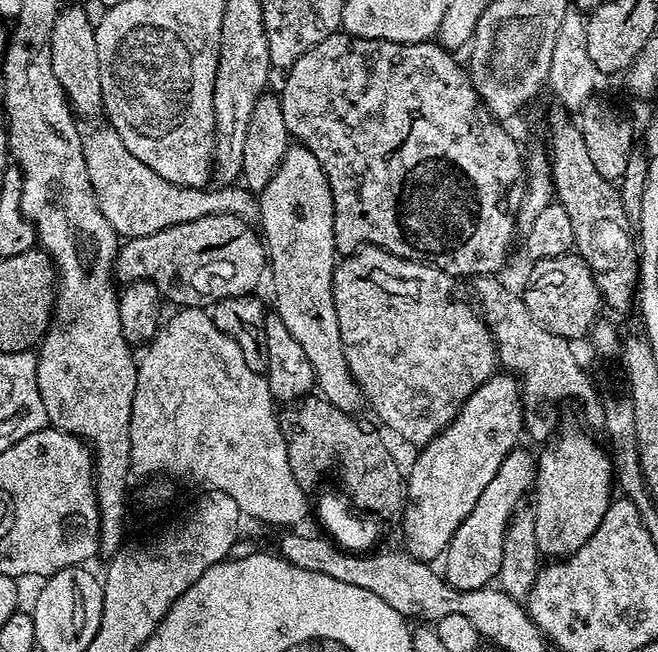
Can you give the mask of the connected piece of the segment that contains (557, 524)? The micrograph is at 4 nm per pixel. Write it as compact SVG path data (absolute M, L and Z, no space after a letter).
M587 431L576 432L573 436L564 436L560 441L549 443L548 448L541 456L538 456L536 469L536 483L534 485L534 497L536 496L536 508L534 507L534 531L537 538L537 550L548 558L567 558L577 552L584 543L598 530L602 518L606 514L609 504L614 499L614 469L612 457L606 451L603 443L595 444Z

